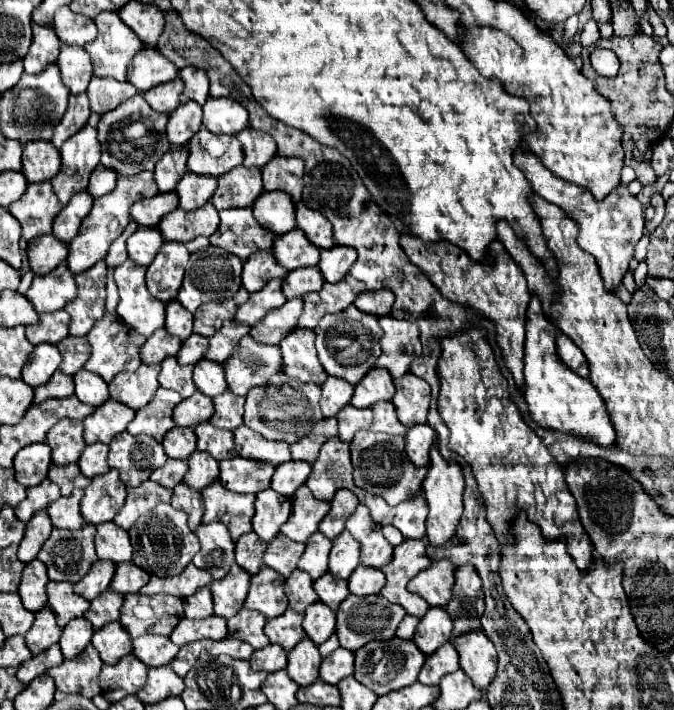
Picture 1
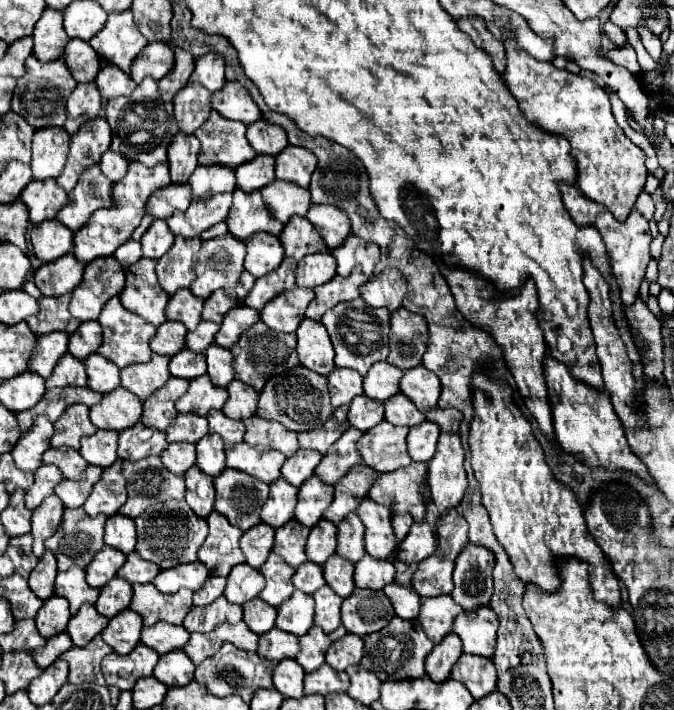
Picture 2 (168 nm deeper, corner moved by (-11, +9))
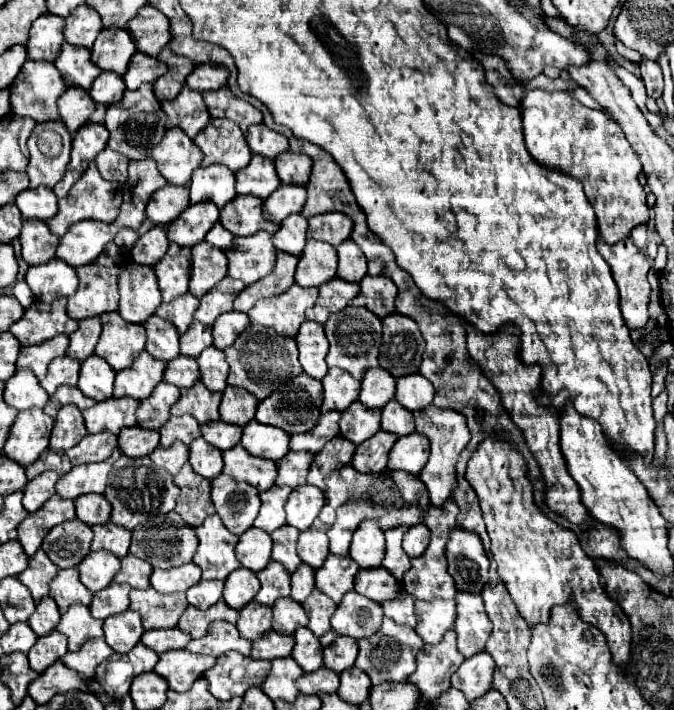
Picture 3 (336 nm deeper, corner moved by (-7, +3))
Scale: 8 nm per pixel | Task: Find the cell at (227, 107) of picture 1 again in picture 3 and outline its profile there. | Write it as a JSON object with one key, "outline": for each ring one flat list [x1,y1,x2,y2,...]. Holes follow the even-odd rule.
{"outline":[[227,86,213,92,203,92,203,98,207,102,211,118,227,118,235,122,243,132,263,120,261,112,255,106,251,106,247,100,237,98]]}

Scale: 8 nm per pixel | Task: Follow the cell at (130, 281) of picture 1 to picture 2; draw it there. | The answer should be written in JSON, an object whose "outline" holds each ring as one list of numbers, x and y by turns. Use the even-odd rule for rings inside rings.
{"outline":[[141,258,139,262,131,264,125,270,127,284,119,298,127,310,139,314,153,326,159,326,167,320,165,306,169,302,169,294,159,288,155,266,157,262,151,258]]}

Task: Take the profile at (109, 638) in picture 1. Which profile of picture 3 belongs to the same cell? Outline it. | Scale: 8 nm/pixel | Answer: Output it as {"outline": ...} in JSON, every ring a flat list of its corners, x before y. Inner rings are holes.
{"outline":[[125,610,117,616,105,620,105,640,117,654,127,654,143,636,143,624,139,614,133,610]]}

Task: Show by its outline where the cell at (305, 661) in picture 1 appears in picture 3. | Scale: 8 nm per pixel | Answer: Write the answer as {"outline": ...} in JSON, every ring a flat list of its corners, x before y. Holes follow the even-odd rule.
{"outline":[[299,628,293,634,295,648,293,648,293,660,303,668,303,672,315,672,323,666,323,648,319,640,311,634,307,628]]}

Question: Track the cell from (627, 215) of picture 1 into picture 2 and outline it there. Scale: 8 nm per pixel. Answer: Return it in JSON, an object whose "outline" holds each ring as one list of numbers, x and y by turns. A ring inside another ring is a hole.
{"outline":[[559,184,559,188,563,192,563,202,565,202,571,218,575,220,575,224,579,224,579,226,593,224,601,232,603,242,607,246,607,252,611,256,613,274,621,286,621,300,625,306,631,306,639,296,639,286,645,278,645,270,647,270,647,264,651,260,649,244,651,244,653,236,649,230,649,222,637,210,633,210,625,222,617,222,611,216,611,212,607,212,607,208,603,208,603,204,589,200,587,196,583,196,583,192,579,192,579,188,569,186,569,184]]}

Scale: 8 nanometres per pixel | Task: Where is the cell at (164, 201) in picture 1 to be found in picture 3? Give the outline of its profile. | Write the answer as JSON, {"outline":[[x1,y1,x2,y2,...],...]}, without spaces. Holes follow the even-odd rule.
{"outline":[[163,186,147,202,147,218,155,224,169,224,189,206,189,190,183,186]]}

